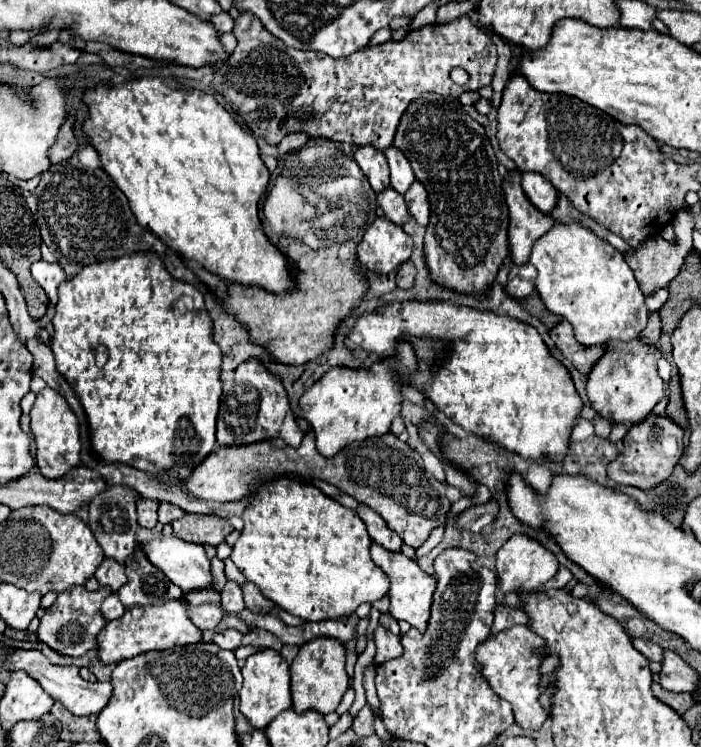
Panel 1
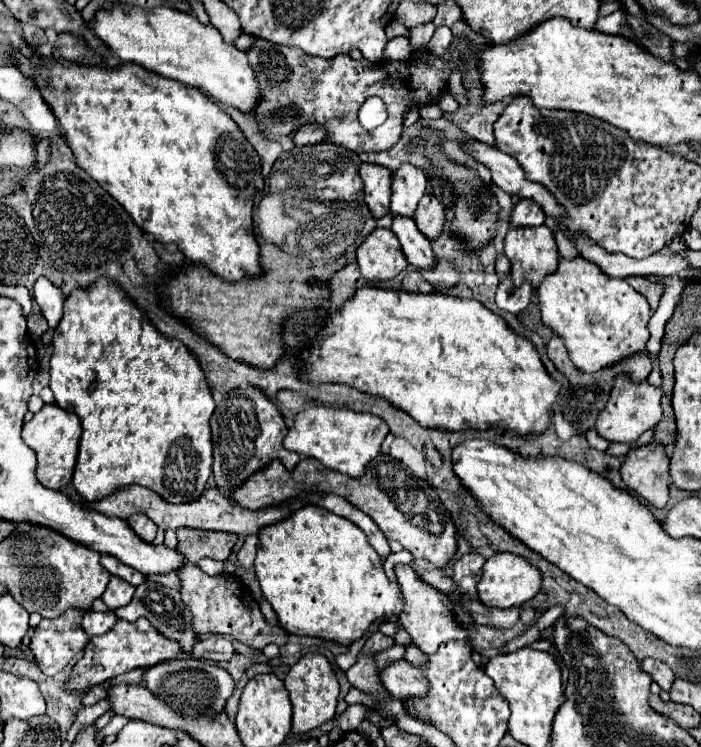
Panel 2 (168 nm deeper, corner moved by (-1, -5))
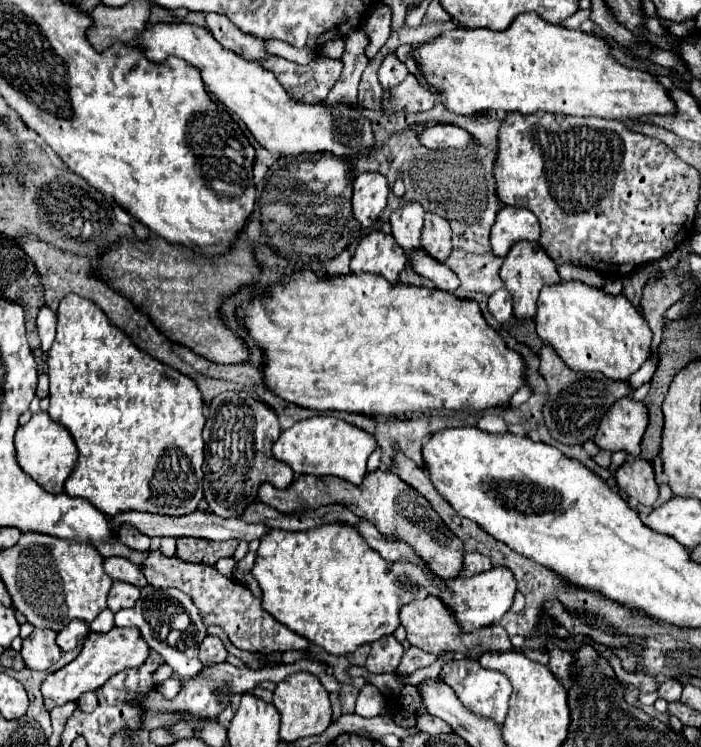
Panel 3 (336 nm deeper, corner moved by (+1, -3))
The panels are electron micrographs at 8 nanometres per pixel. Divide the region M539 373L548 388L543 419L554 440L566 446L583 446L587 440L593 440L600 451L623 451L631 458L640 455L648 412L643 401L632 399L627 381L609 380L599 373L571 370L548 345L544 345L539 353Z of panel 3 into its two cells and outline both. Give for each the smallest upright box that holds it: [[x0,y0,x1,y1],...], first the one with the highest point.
[[539,345,631,446],[594,396,648,458]]

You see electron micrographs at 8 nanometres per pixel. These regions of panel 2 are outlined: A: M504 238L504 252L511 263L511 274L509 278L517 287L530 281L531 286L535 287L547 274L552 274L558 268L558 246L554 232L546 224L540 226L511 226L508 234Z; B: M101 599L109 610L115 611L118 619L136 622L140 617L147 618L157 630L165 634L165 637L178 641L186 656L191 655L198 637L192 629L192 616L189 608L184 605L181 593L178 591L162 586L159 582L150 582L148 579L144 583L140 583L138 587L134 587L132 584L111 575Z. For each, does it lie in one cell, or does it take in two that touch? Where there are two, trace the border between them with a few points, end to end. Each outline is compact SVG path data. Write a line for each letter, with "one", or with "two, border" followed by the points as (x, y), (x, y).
A: one
B: two, border (135, 587), (131, 599), (115, 611)

